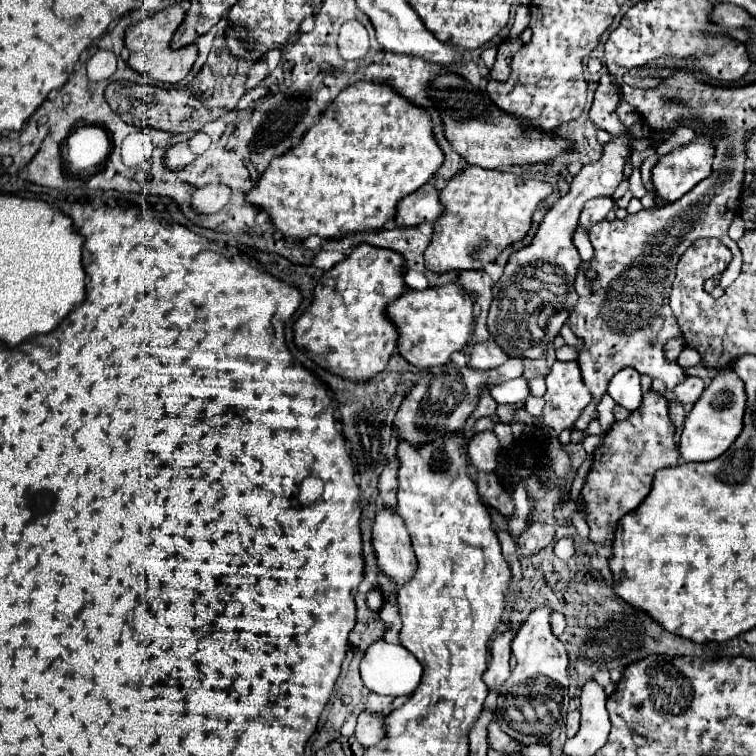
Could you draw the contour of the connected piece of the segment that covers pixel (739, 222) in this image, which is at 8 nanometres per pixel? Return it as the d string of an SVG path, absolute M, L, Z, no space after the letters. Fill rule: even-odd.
M741 216L735 217L728 231L728 235L732 240L737 242L742 238L745 232L744 224L745 222Z

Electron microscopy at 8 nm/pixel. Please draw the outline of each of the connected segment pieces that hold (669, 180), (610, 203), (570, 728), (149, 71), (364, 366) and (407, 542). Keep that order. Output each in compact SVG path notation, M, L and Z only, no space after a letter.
M697 143L683 149L675 149L661 157L653 167L651 183L657 199L673 203L691 191L699 181L709 177L713 163L713 147L709 143Z
M595 197L593 201L587 201L585 207L581 209L579 223L589 229L589 225L595 225L597 221L605 219L607 213L615 207L615 201L611 197Z
M571 711L569 715L566 715L565 718L565 731L567 738L573 737L575 733L577 733L577 729L579 729L579 711Z
M175 3L175 5L167 7L165 11L159 11L153 17L147 17L141 23L129 27L127 35L125 35L125 47L131 51L131 57L127 61L129 67L133 67L141 75L151 77L159 83L169 83L169 85L179 83L191 71L191 67L197 59L197 47L195 45L183 47L183 49L177 49L177 51L173 51L169 47L169 41L171 41L173 33L177 31L177 27L181 25L184 18L185 11L179 3Z
M357 245L353 253L325 271L315 285L313 301L295 321L295 345L315 353L313 361L333 375L367 383L379 375L397 347L397 329L387 319L387 305L403 291L403 261L391 249Z
M377 509L373 521L373 549L381 571L397 585L409 581L409 575L413 575L413 571L417 569L417 559L413 557L411 549L411 537L395 509Z

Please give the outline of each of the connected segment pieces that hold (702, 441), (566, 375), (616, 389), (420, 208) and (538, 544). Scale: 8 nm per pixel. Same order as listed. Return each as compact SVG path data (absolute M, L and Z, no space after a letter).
M733 369L719 371L685 417L685 427L681 431L681 441L679 441L681 457L685 461L711 461L723 455L743 429L745 405L747 405L747 395L743 379Z
M557 361L547 375L547 391L543 395L543 425L549 437L557 437L563 429L573 429L581 411L591 403L591 393L581 379L575 361Z
M621 369L621 373L611 379L607 393L615 399L617 405L625 407L627 411L637 411L641 405L639 373L635 369Z
M425 183L421 189L417 189L417 193L411 193L399 201L395 223L399 227L417 227L421 223L435 221L441 213L443 209L437 189L431 183Z
M529 523L523 533L519 535L519 551L521 555L529 557L529 555L535 555L539 553L541 549L545 549L545 545L549 545L555 537L555 529L547 523Z

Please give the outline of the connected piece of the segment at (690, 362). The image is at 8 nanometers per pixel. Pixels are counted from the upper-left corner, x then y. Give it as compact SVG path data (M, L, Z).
M685 347L685 349L679 353L679 357L677 357L677 363L684 369L688 369L697 365L699 363L699 359L701 359L701 355L699 355L699 353L695 353L695 351L697 351L697 349Z

